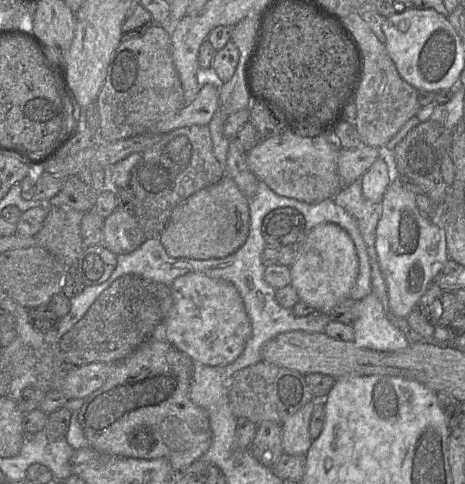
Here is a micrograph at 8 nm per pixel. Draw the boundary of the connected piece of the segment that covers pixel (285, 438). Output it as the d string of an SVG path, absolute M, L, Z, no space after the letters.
M314 399L305 404L282 424L282 447L290 455L306 455L312 439L309 434L310 419L315 407Z

